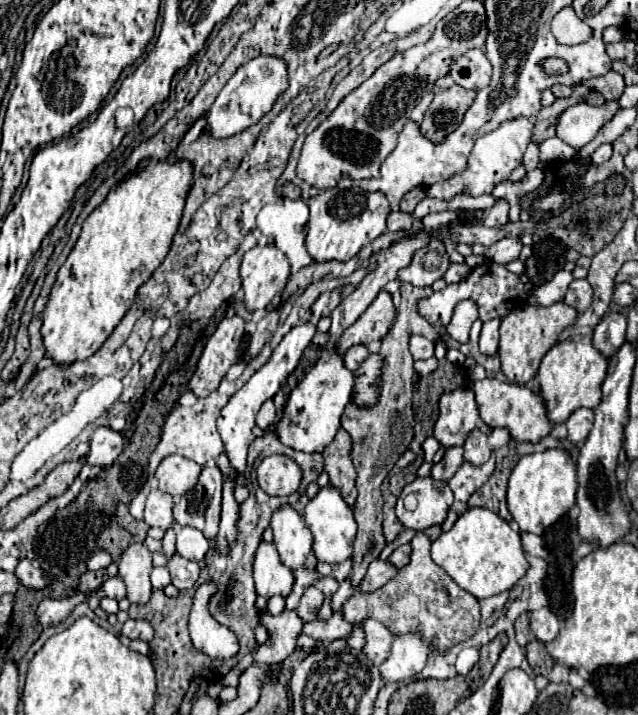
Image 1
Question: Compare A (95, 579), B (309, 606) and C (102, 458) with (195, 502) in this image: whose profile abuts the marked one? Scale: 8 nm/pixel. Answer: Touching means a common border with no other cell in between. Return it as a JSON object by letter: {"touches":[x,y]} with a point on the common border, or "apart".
{"A":"apart","B":"apart","C":"apart"}

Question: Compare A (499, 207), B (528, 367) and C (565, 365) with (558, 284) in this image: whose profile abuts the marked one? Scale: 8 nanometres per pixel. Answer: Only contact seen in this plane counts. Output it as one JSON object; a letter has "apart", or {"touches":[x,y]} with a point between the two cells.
{"A":"apart","B":{"touches":[544,306]},"C":"apart"}

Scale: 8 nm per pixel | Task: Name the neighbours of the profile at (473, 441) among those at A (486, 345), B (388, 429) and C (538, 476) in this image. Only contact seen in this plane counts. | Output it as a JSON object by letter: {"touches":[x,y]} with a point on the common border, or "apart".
{"A":"apart","B":"apart","C":"apart"}

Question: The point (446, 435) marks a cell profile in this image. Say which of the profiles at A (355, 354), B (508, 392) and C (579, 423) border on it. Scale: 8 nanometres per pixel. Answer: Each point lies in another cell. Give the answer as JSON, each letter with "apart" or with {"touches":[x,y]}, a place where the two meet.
{"A":"apart","B":{"touches":[478,407]},"C":"apart"}

